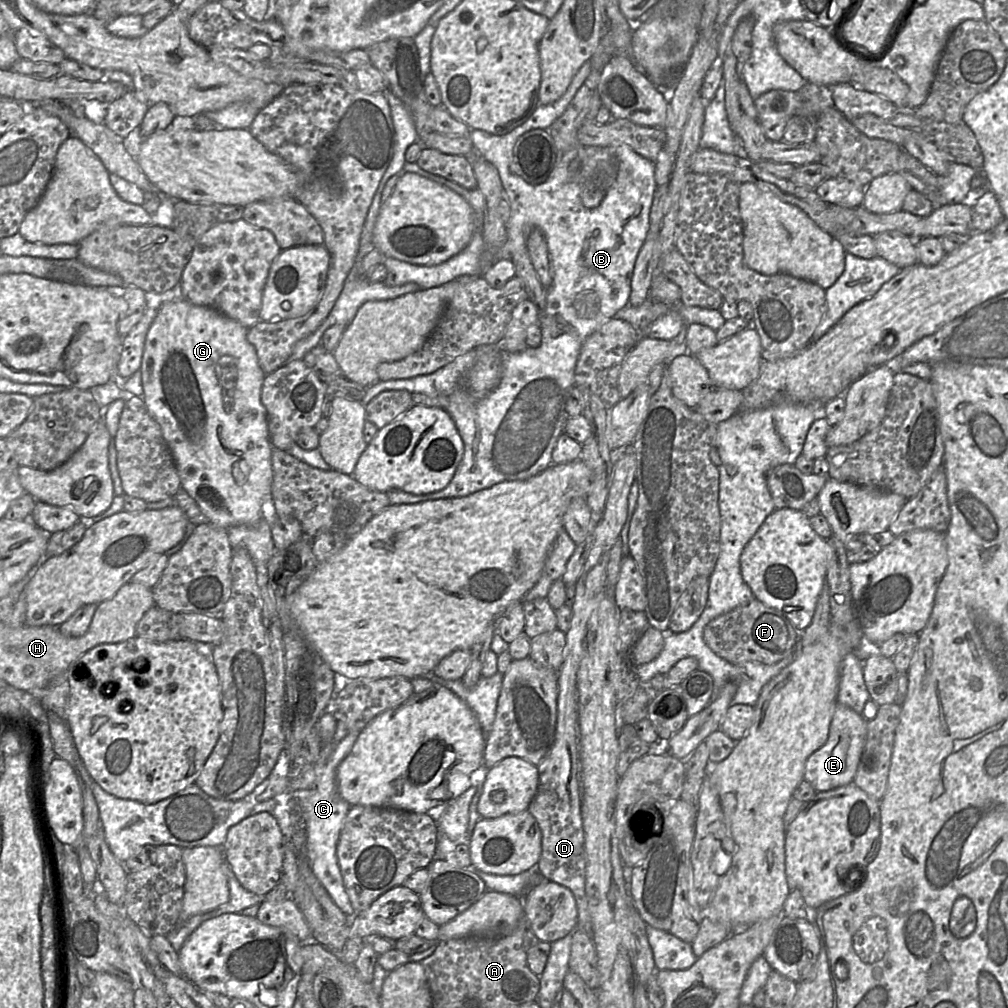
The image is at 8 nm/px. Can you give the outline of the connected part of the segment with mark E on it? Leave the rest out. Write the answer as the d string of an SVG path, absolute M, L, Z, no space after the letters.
M837 702L826 743L812 753L805 764L804 780L809 782L816 792L825 792L853 783L865 745L866 723L864 715Z

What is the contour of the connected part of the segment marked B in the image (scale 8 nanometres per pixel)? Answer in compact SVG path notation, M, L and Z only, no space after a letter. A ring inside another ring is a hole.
M588 60L579 68L567 90L558 100L547 105L539 105L523 124L511 132L504 135L494 135L483 130L470 129L468 133L473 142L474 150L498 170L511 205L511 217L506 223L507 241L497 252L496 260L512 260L517 251L527 249L527 240L533 228L541 229L546 237L554 276L552 285L547 287L545 307L539 315L538 325L542 339L538 347L527 347L523 351L515 353L503 350L503 373L500 383L481 399L476 399L461 388L461 377L474 364L476 357L474 349L458 356L452 362L431 374L378 382L367 388L367 392L361 401L365 406L380 393L389 390L407 390L410 393L437 396L442 403L442 408L450 414L455 422L464 443L463 458L453 478L445 488L421 495L403 491L389 491L386 494L392 505L463 497L490 488L503 481L527 479L548 468L553 463L552 452L558 437L565 433L564 428L569 417L566 412L566 401L569 390L575 385L575 368L581 347L590 334L607 320L613 318L617 311L629 304L634 267L650 228L650 211L657 188L654 163L641 156L627 144L590 147L579 143L578 147L565 153L559 153L557 150L557 161L553 171L542 184L530 184L510 168L513 148L518 138L532 129L548 130L551 124L564 113L590 71L591 66ZM612 156L617 156L619 159L617 178L601 204L596 208L588 209L582 203L584 185L598 162Z

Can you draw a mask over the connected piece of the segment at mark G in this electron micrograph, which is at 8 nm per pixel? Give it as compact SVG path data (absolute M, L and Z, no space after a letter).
M179 296L165 300L154 319L146 337L141 373L143 400L151 417L159 424L163 437L172 454L181 487L196 501L207 522L229 529L235 526L251 525L263 518L262 504L272 495L272 444L269 437L267 411L261 402L261 391L266 374L259 365L254 346L247 339L248 329L239 322L208 307L197 306Z

